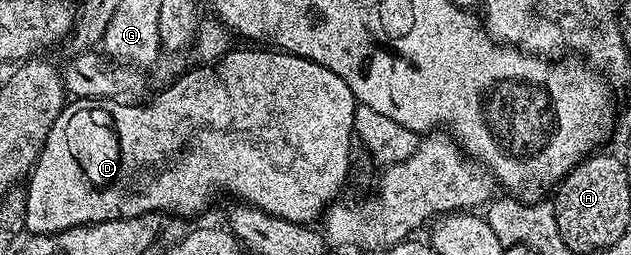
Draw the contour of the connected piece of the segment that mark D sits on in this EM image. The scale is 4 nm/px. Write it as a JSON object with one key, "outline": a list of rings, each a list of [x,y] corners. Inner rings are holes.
{"outline":[[[231,48],[210,64],[196,65],[196,70],[181,75],[172,86],[165,87],[156,96],[155,102],[151,100],[138,106],[126,106],[125,104],[111,103],[106,98],[76,98],[68,101],[57,116],[57,120],[45,140],[43,150],[39,153],[39,158],[35,161],[29,174],[29,181],[26,183],[28,186],[25,186],[27,195],[26,229],[31,230],[32,235],[59,234],[62,230],[68,230],[74,226],[89,226],[92,222],[108,222],[118,218],[139,218],[143,214],[164,212],[163,210],[168,210],[166,213],[171,216],[192,216],[191,214],[201,213],[218,194],[232,194],[232,199],[261,208],[273,215],[274,218],[284,218],[290,222],[304,224],[314,223],[314,218],[318,219],[340,197],[339,189],[342,188],[343,181],[346,180],[347,173],[351,170],[351,134],[353,138],[356,133],[357,103],[355,94],[349,88],[349,84],[345,84],[345,80],[341,80],[341,76],[337,76],[337,72],[329,72],[329,68],[325,68],[319,62],[274,48],[247,49],[251,50]],[[223,110],[231,110],[231,118],[218,118]],[[217,121],[232,123],[235,126],[255,126],[255,148],[231,148],[231,146],[239,146],[239,140],[231,138],[229,130],[213,128]]]}

